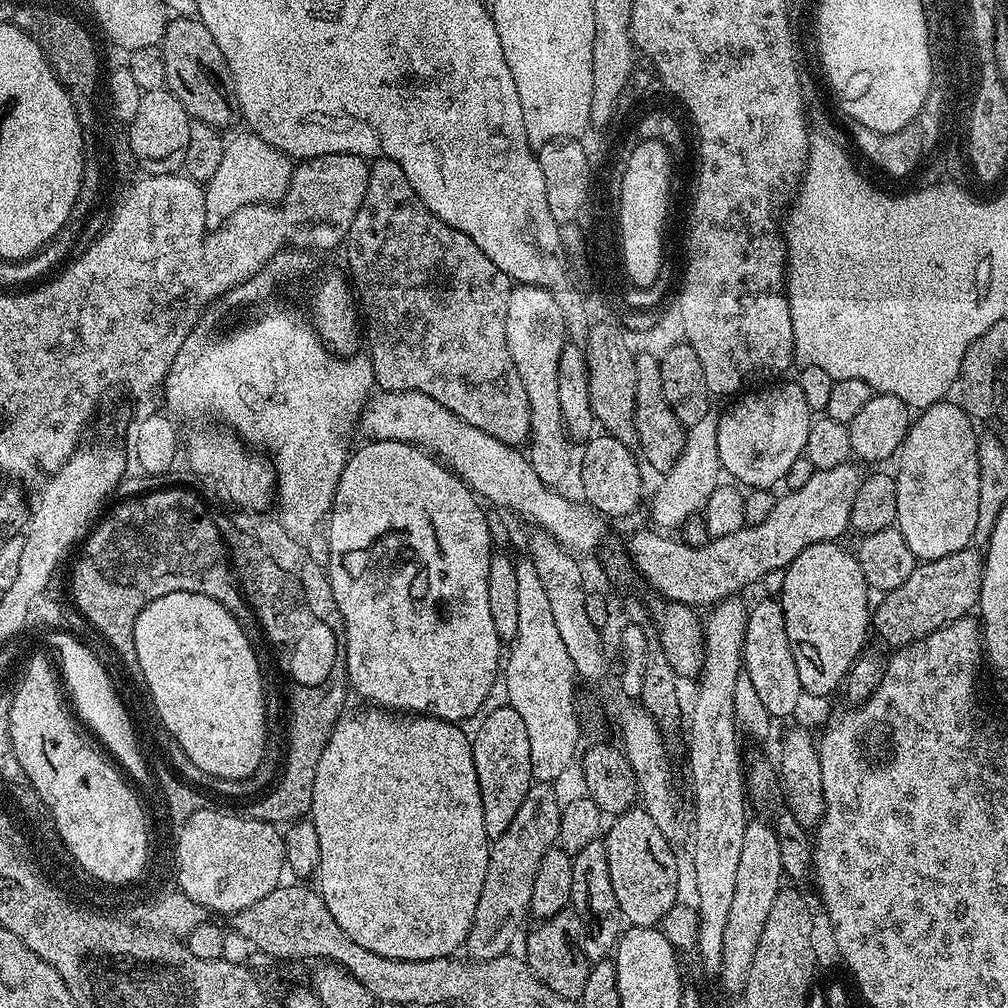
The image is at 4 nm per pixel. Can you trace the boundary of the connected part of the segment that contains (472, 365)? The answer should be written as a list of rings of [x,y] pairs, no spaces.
[[[380,158],[368,169],[368,181],[366,182],[366,198],[362,206],[358,206],[358,214],[354,214],[354,222],[350,222],[350,234],[346,241],[348,248],[348,268],[352,271],[350,283],[354,289],[354,295],[358,301],[358,307],[362,313],[362,328],[366,333],[366,356],[372,362],[376,388],[381,392],[417,392],[426,394],[426,398],[434,398],[434,402],[442,402],[446,410],[458,414],[470,426],[478,426],[486,434],[498,438],[498,442],[506,442],[513,446],[527,445],[531,434],[530,426],[530,402],[526,398],[526,386],[522,386],[522,378],[518,374],[518,366],[514,366],[514,358],[510,358],[510,346],[506,346],[506,310],[510,306],[510,294],[514,287],[514,281],[466,234],[454,230],[454,226],[446,226],[442,218],[438,218],[425,204],[420,201],[418,194],[414,194],[414,186],[406,178],[402,166],[398,162],[387,158]]]

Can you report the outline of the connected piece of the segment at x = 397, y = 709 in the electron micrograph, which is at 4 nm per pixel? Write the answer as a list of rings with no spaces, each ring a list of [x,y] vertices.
[[[374,440],[371,442],[364,442],[364,445],[360,449],[353,451],[349,455],[346,466],[342,470],[340,475],[340,481],[336,487],[336,493],[332,499],[332,511],[326,521],[326,535],[328,538],[328,563],[326,565],[327,576],[330,584],[330,588],[333,591],[334,599],[338,604],[338,619],[344,623],[344,664],[348,667],[346,671],[346,680],[350,685],[351,691],[356,692],[364,700],[369,700],[369,705],[375,706],[380,710],[391,710],[397,714],[419,714],[422,716],[433,716],[439,720],[450,720],[453,722],[465,722],[484,703],[488,700],[488,695],[492,692],[492,687],[497,686],[498,677],[502,672],[502,650],[500,654],[500,647],[502,647],[502,641],[498,634],[498,631],[494,628],[493,617],[490,615],[489,609],[489,571],[490,562],[494,553],[494,543],[491,538],[491,532],[487,528],[487,522],[489,517],[484,514],[485,505],[481,503],[475,492],[452,471],[451,468],[445,466],[437,457],[427,453],[422,448],[417,448],[414,444],[407,444],[406,442],[394,442],[393,440]]]

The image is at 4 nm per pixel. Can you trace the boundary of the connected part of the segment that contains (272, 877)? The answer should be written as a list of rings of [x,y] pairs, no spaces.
[[[200,808],[191,813],[178,828],[180,837],[175,837],[176,880],[180,883],[179,891],[194,902],[198,902],[209,913],[225,912],[231,914],[246,910],[246,906],[254,906],[266,894],[281,887],[280,875],[285,875],[284,838],[281,829],[268,824],[262,818],[251,820],[248,816],[231,816],[228,812],[215,812],[212,808]]]

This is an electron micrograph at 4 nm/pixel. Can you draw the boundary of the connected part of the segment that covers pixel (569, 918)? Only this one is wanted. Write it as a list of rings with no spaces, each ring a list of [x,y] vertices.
[[[565,910],[548,920],[539,921],[535,926],[537,928],[532,933],[527,933],[528,941],[524,944],[523,952],[530,970],[543,984],[550,986],[554,994],[562,994],[562,998],[567,1000],[579,1001],[590,967],[590,961],[582,950],[586,929],[580,915],[574,910]]]

